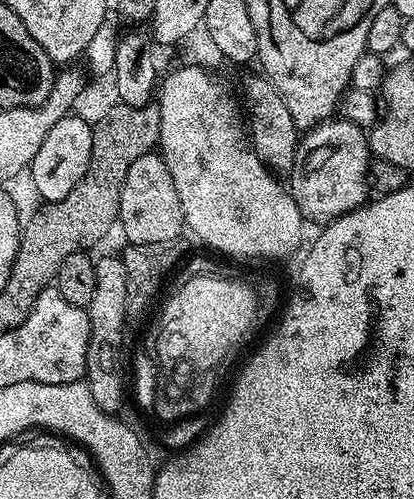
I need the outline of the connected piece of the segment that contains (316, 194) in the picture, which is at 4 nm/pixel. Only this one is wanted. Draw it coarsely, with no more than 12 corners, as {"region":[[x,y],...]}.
{"region":[[361,126],[301,134],[288,191],[307,222],[366,204]]}

